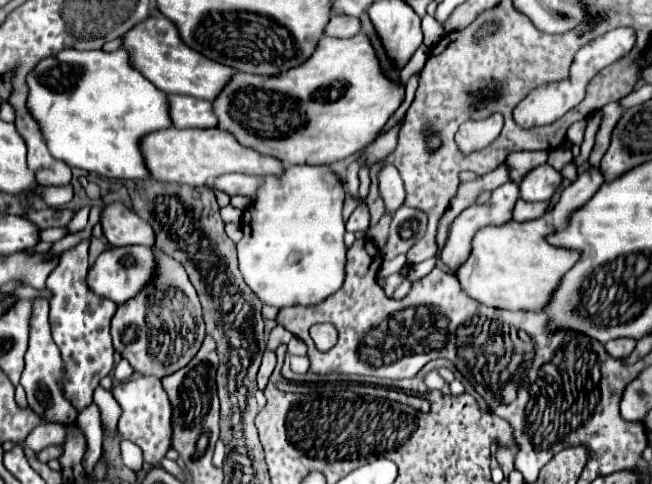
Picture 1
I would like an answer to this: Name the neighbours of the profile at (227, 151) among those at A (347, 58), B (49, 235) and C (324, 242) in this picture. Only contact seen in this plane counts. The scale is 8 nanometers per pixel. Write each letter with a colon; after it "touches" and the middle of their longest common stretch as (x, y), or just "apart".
A: touches (249, 147)
B: apart
C: touches (276, 175)

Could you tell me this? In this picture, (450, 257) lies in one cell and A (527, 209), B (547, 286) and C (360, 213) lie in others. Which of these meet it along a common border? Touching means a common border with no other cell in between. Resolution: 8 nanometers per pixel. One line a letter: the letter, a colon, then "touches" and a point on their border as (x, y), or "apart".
A: touches (513, 208)
B: touches (474, 236)
C: apart

